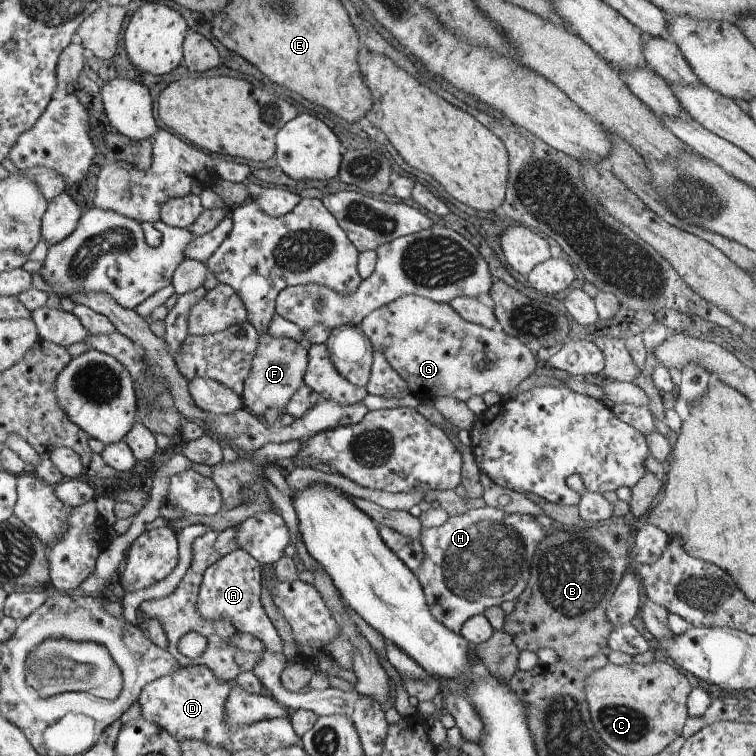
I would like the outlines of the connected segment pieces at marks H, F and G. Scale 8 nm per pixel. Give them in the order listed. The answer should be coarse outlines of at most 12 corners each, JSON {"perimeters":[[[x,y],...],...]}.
{"perimeters":[[[491,506],[422,527],[418,577],[454,634],[532,584],[549,530]],[[259,332],[241,395],[260,419],[284,413],[304,384],[308,352]],[[414,294],[359,327],[424,402],[507,394],[541,365]]]}

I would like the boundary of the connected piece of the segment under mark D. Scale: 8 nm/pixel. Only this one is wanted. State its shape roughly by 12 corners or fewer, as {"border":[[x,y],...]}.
{"border":[[180,666],[144,686],[142,717],[179,742],[268,755],[302,744],[290,717],[228,728],[232,686],[260,695],[253,672],[220,682]]}

